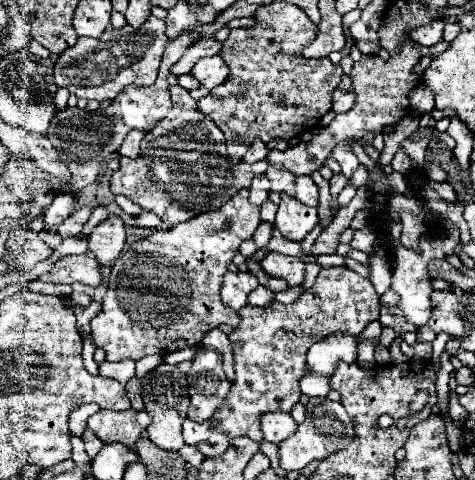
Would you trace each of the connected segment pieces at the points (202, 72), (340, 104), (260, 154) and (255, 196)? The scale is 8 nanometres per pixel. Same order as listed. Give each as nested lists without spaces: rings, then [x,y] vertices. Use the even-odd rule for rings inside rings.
[[[216,55],[216,57],[204,57],[204,59],[200,59],[192,67],[190,73],[194,75],[194,79],[200,81],[200,85],[204,85],[206,89],[212,89],[212,87],[216,87],[216,85],[220,85],[220,83],[226,81],[228,67],[222,61],[222,57]]]
[[[344,75],[342,83],[336,87],[334,91],[334,99],[332,99],[332,111],[334,113],[346,113],[352,103],[354,103],[356,95],[354,95],[354,89],[352,89],[352,81],[348,75]]]
[[[256,139],[256,141],[250,145],[248,153],[242,157],[242,161],[244,161],[244,163],[256,163],[256,161],[264,159],[264,157],[266,157],[266,153],[268,153],[266,143],[264,143],[262,139]]]
[[[256,175],[252,179],[252,185],[250,185],[250,203],[260,207],[268,199],[268,191],[270,191],[268,177],[266,175]]]

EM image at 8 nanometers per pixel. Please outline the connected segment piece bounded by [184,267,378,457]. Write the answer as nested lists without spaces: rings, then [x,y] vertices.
[[[322,267],[320,275],[312,289],[306,289],[294,303],[282,305],[278,301],[272,301],[266,307],[252,307],[246,305],[240,313],[242,321],[240,327],[236,327],[228,337],[232,341],[234,351],[234,383],[228,393],[228,399],[224,401],[224,407],[216,411],[216,415],[208,423],[194,423],[190,419],[184,421],[184,441],[186,445],[196,447],[204,457],[216,457],[222,455],[228,449],[228,443],[234,437],[248,435],[254,441],[262,441],[260,435],[260,423],[258,415],[264,411],[290,411],[294,403],[298,403],[300,397],[300,379],[304,377],[306,369],[306,351],[316,341],[332,335],[332,333],[346,333],[346,335],[358,335],[370,321],[378,319],[378,295],[370,283],[370,279],[358,275],[356,271],[348,267]]]

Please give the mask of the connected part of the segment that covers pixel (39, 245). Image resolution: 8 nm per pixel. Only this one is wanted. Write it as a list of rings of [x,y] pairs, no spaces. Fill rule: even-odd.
[[[14,229],[6,241],[6,253],[10,253],[14,267],[32,269],[36,263],[48,259],[52,249],[30,229]]]

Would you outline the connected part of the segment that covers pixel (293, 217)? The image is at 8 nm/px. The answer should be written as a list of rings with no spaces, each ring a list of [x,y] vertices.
[[[284,195],[278,205],[274,225],[282,233],[282,237],[290,241],[302,241],[314,229],[314,225],[318,225],[316,207],[308,207],[296,197]]]

